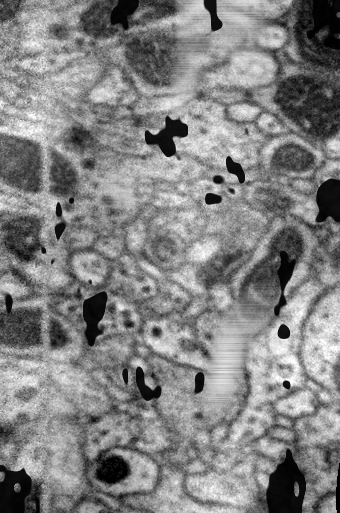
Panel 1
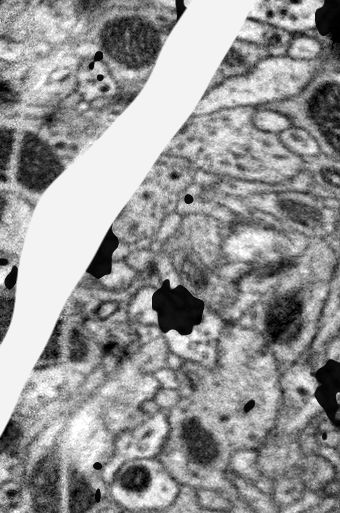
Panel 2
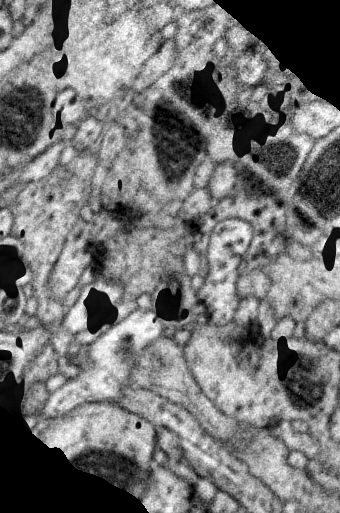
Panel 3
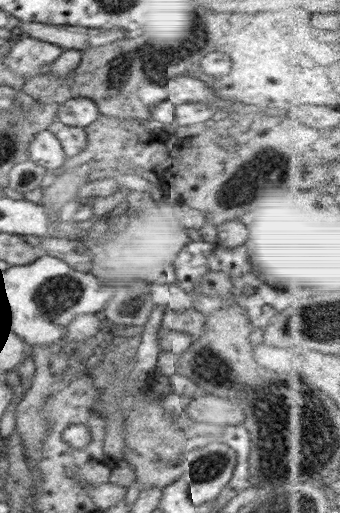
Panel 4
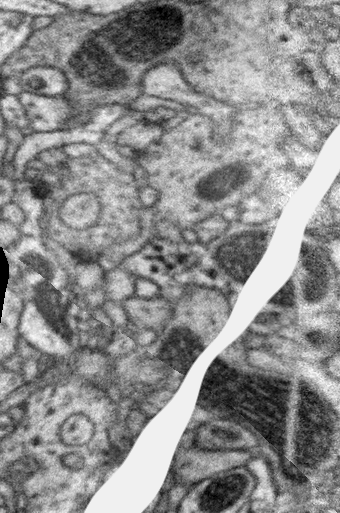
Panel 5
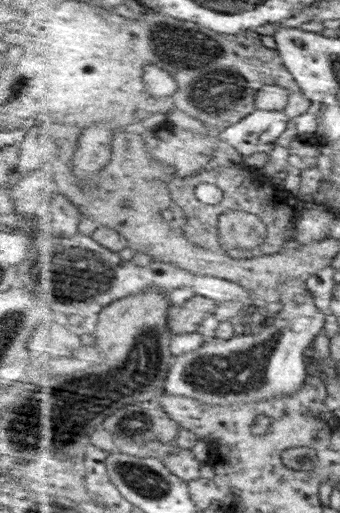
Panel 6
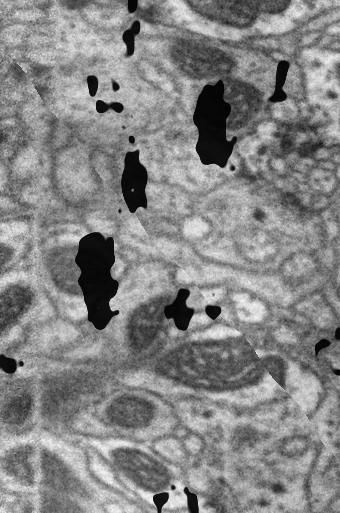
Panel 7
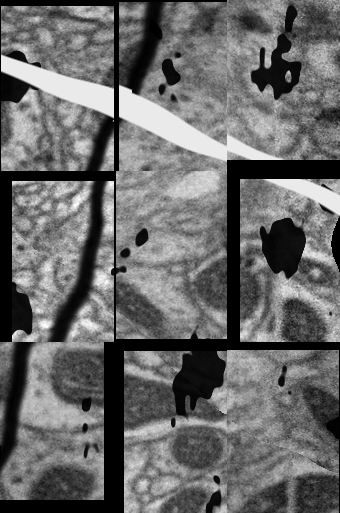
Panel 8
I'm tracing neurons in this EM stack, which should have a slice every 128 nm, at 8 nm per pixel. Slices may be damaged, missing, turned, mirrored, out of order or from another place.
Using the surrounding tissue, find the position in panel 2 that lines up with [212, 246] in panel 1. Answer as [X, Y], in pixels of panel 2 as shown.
[228, 254]

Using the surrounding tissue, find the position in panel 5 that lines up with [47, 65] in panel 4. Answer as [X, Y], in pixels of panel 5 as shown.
[17, 34]

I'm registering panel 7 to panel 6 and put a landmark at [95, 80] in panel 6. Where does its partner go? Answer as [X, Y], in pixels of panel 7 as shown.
[104, 91]

